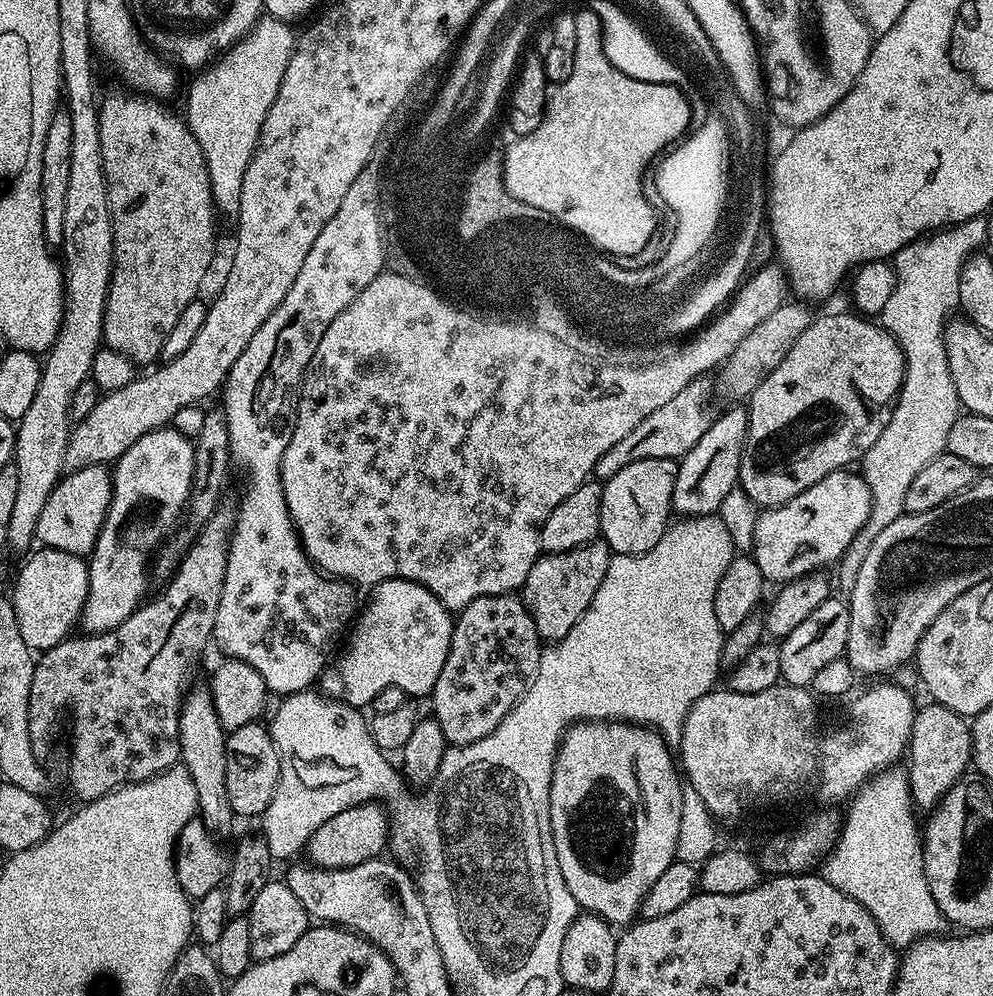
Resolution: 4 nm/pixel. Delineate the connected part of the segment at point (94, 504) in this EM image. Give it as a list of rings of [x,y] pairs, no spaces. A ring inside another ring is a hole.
[[[103,464],[68,472],[54,486],[38,518],[36,540],[43,547],[57,548],[75,556],[87,557],[96,544],[112,501],[112,474]]]

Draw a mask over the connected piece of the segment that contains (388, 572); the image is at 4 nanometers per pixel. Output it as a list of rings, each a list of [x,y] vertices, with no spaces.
[[[775,263],[773,264],[768,264],[765,268],[758,269],[752,277],[749,275],[736,289],[732,298],[728,300],[723,311],[711,322],[705,323],[691,338],[685,339],[683,342],[658,342],[660,344],[654,345],[653,348],[623,348],[620,344],[607,344],[606,341],[599,340],[596,336],[587,336],[583,330],[554,334],[552,332],[540,332],[537,328],[531,328],[527,333],[517,332],[511,328],[490,326],[471,316],[467,310],[457,306],[451,299],[445,298],[435,287],[429,286],[427,283],[420,280],[411,280],[409,277],[400,276],[398,273],[389,270],[381,272],[379,276],[372,279],[370,286],[366,286],[361,292],[356,293],[354,302],[350,302],[350,306],[346,306],[346,310],[342,310],[342,314],[338,314],[338,318],[334,318],[334,322],[330,322],[330,326],[326,326],[326,334],[322,334],[322,342],[318,342],[318,350],[314,350],[314,358],[308,363],[308,369],[304,372],[304,379],[300,382],[300,402],[296,405],[296,418],[292,425],[290,446],[286,446],[286,454],[282,458],[282,466],[280,467],[282,490],[286,498],[286,506],[290,510],[292,524],[296,528],[297,536],[300,538],[300,547],[304,549],[304,553],[308,555],[308,559],[316,565],[317,569],[329,578],[351,582],[356,586],[359,586],[359,584],[375,586],[383,582],[383,580],[413,580],[421,584],[426,590],[434,593],[450,610],[464,608],[470,602],[474,602],[474,598],[502,596],[523,589],[526,582],[526,574],[530,574],[530,566],[534,566],[534,562],[542,554],[540,531],[546,522],[546,518],[550,518],[552,511],[563,500],[570,498],[570,494],[574,494],[574,490],[578,490],[578,486],[585,484],[589,477],[591,477],[588,475],[595,470],[596,463],[611,448],[615,449],[624,440],[631,437],[634,426],[638,426],[638,422],[642,422],[642,418],[646,418],[650,414],[654,414],[654,410],[659,410],[662,406],[666,406],[666,402],[670,402],[670,398],[674,398],[674,394],[678,394],[678,390],[682,390],[690,381],[703,377],[705,375],[703,372],[708,371],[715,364],[716,367],[723,365],[728,355],[735,350],[738,342],[742,342],[742,338],[746,338],[746,334],[750,334],[750,330],[754,330],[754,326],[766,322],[766,318],[770,318],[770,314],[774,314],[774,310],[778,310],[778,306],[785,303],[784,284],[786,285],[786,276]]]

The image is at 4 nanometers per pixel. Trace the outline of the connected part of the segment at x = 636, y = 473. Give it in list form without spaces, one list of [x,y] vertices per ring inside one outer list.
[[[628,460],[625,465],[625,468],[618,469],[608,481],[603,481],[600,490],[600,536],[608,543],[608,547],[612,549],[615,555],[641,556],[642,553],[650,551],[654,546],[658,546],[658,542],[664,537],[664,533],[669,527],[670,519],[668,520],[668,516],[673,515],[672,495],[674,494],[674,482],[676,481],[678,464],[675,460]]]

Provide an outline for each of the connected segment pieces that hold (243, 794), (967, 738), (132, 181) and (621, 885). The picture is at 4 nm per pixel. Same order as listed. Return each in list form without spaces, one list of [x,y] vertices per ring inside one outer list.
[[[263,723],[247,724],[231,729],[226,736],[226,794],[237,817],[263,817],[270,798],[280,780],[280,752],[272,740],[272,733]]]
[[[928,702],[917,711],[912,727],[912,737],[906,749],[906,771],[908,785],[912,791],[912,802],[917,809],[939,804],[955,784],[959,784],[964,772],[973,763],[972,729],[969,721],[942,704]]]
[[[123,91],[110,93],[98,104],[102,166],[112,215],[112,277],[104,307],[103,343],[130,358],[133,365],[152,366],[161,359],[165,339],[174,330],[184,307],[197,299],[196,291],[212,264],[216,212],[212,209],[212,184],[208,181],[210,168],[204,162],[197,133],[159,108],[159,103]]]
[[[619,720],[577,722],[564,733],[556,749],[552,785],[548,787],[548,809],[558,870],[562,870],[562,878],[577,905],[585,913],[601,916],[613,926],[631,925],[650,886],[654,886],[662,870],[676,859],[684,788],[673,749],[659,732],[648,726]]]

